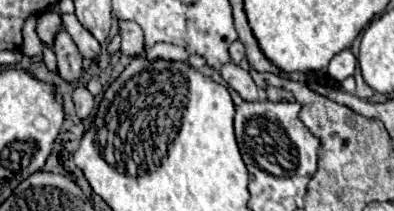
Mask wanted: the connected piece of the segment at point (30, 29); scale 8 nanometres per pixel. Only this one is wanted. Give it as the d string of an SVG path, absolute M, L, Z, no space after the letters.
M30 17L24 25L24 43L22 43L22 53L26 57L30 57L32 63L40 63L42 61L42 41L36 35L36 17Z

